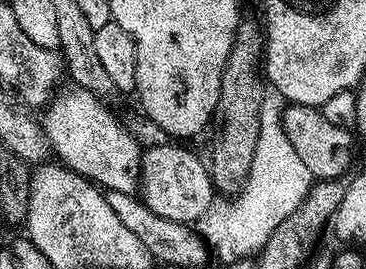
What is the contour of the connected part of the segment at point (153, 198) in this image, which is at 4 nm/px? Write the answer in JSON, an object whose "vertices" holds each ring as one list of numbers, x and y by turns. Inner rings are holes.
{"vertices":[[170,144,165,147,149,147,141,154,139,164,139,190,141,200,157,216,174,222,185,222,188,224,198,223,201,215,211,207,213,201,213,187,211,185,211,171,191,150,186,150,186,145]]}

